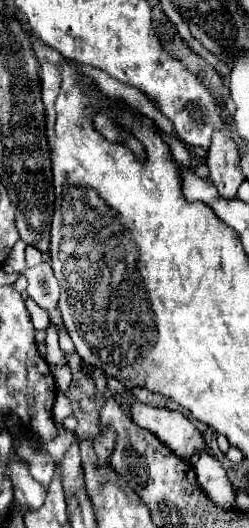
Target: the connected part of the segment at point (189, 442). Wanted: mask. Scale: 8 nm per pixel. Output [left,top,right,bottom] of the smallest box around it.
[131,402,205,460]

